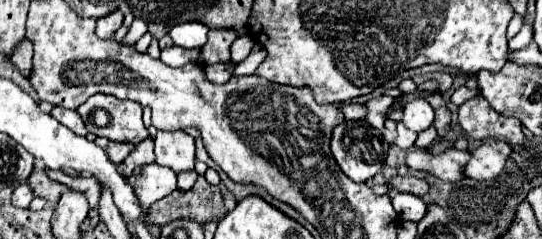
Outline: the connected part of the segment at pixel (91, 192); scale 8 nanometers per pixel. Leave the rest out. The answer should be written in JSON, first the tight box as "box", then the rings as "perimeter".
{"box":[45,169,99,209],"perimeter":[[[45,169],[45,173],[53,181],[61,183],[61,185],[65,185],[69,189],[75,189],[75,191],[81,191],[87,197],[91,209],[97,207],[97,203],[99,203],[99,183],[97,183],[95,177],[89,177],[89,179],[83,179],[83,177],[67,177],[63,171],[55,171],[55,169]]]}

